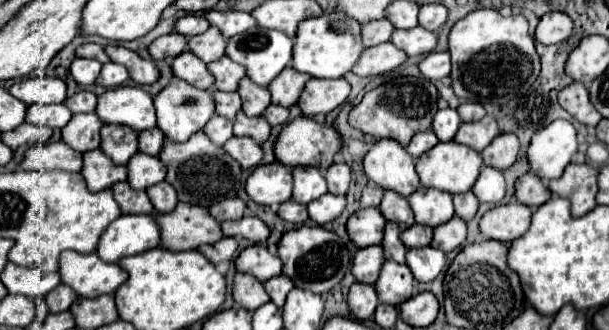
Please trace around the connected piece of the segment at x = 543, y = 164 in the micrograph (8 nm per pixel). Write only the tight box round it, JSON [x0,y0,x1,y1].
[527,122,577,180]

